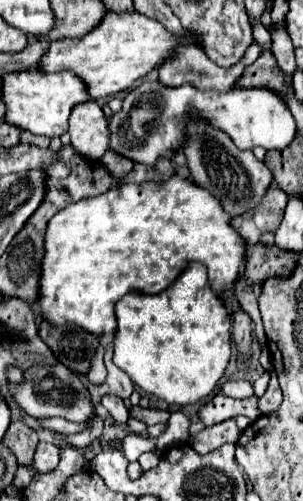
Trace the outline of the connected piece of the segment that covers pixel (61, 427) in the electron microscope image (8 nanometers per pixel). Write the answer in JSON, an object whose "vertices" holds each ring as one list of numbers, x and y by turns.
{"vertices":[[49,418,49,420,39,420,39,424,43,428,49,428,49,430,55,430,55,432,61,432,61,434,77,434,77,432,83,432,87,430,89,426,87,424,73,424,73,422,67,422,67,420,61,420,61,418]]}

